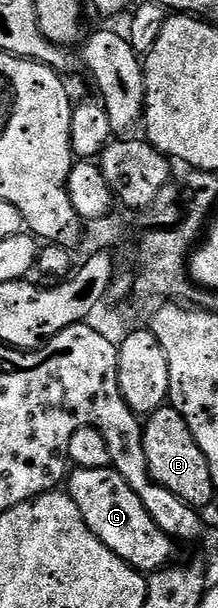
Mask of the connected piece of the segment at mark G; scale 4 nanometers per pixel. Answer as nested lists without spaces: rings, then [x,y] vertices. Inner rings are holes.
[[[110,467],[75,468],[72,473],[69,495],[73,502],[77,502],[77,510],[81,510],[89,530],[93,530],[93,534],[97,534],[97,538],[117,554],[117,558],[144,574],[158,572],[172,563],[171,537],[163,533],[153,518],[149,518],[149,510],[141,506],[141,498],[129,490],[129,482],[125,482],[119,472]]]

